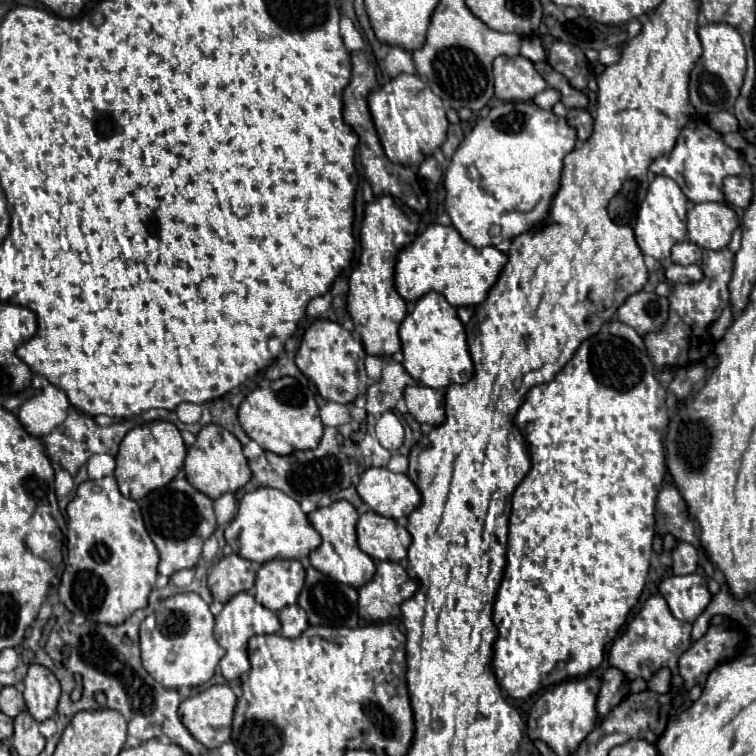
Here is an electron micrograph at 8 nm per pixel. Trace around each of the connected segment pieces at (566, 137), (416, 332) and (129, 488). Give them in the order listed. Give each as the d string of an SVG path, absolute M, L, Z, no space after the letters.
M504 102L494 106L490 114L482 118L462 140L444 174L444 204L448 216L452 214L452 226L474 248L498 246L502 240L512 240L514 236L530 230L548 214L550 200L560 184L562 160L574 150L574 146L574 128L570 128L564 118L554 116L550 110L542 110L532 102Z
M438 292L424 294L414 310L400 324L400 340L404 352L406 372L428 388L446 388L450 384L464 384L474 376L472 358L466 344L466 332L454 306Z
M154 420L132 428L124 436L120 444L120 452L116 456L114 476L118 480L120 492L130 500L144 498L148 492L168 484L180 472L184 458L186 458L186 444L180 436L180 430L172 422Z

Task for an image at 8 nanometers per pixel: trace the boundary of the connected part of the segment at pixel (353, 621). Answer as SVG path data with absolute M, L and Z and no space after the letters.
M306 566L306 584L298 604L308 612L310 624L320 626L358 626L358 592L330 576Z

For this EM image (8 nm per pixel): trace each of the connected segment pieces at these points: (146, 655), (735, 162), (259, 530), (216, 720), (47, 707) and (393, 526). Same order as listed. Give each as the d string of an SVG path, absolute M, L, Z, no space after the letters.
M182 592L164 598L160 602L160 608L140 624L142 666L164 688L192 688L206 684L214 676L218 660L224 656L224 650L214 640L212 628L214 616L198 594Z
M694 120L682 128L674 150L668 156L654 160L650 170L654 174L672 178L682 188L686 198L698 204L698 202L724 202L722 180L726 176L738 176L742 172L742 164L744 158L738 150L726 146L722 136L714 132L704 120Z
M256 488L244 494L238 514L228 524L224 538L234 554L258 564L272 558L306 558L322 542L308 516L300 510L300 504L276 488Z
M214 684L196 696L186 698L180 708L180 720L188 732L206 748L218 748L230 740L232 712L236 696L228 684Z
M32 664L24 678L24 686L24 700L28 712L38 722L52 718L60 698L60 682L56 680L56 676L48 668Z
M364 512L356 524L358 546L372 560L400 562L406 558L412 536L396 520L376 512Z

